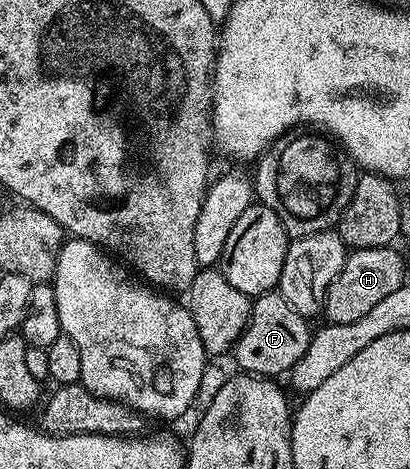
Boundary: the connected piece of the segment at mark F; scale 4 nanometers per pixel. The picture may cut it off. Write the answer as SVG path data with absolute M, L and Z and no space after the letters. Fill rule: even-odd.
M280 292L256 295L249 308L249 322L231 351L231 358L237 361L236 369L258 376L288 375L309 347L311 329L305 322L306 315L295 312Z

